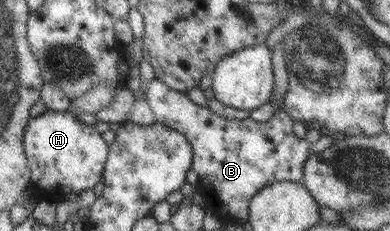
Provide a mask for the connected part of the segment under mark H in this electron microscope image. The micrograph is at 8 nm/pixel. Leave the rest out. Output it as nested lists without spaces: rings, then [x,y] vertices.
[[[47,110],[41,116],[32,117],[25,133],[25,150],[32,170],[32,183],[43,194],[69,194],[89,190],[99,182],[104,172],[108,145],[103,142],[95,124],[86,124],[77,119],[69,110]]]

